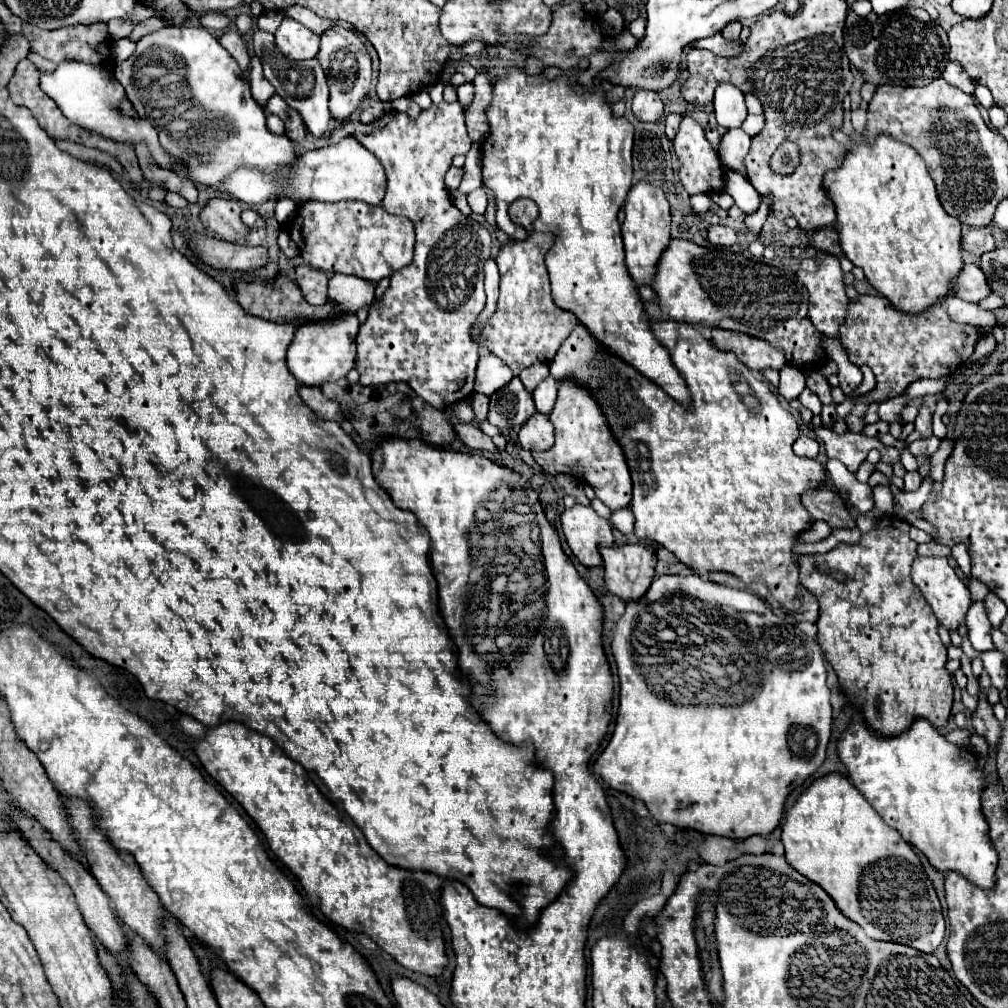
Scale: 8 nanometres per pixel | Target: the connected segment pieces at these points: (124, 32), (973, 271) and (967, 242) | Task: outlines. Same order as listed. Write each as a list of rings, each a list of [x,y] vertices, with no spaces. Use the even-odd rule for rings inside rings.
[[[114,19],[114,21],[108,21],[108,33],[112,39],[120,39],[120,37],[128,37],[130,31],[134,29],[134,21],[120,21],[120,19]]]
[[[964,265],[958,277],[952,281],[952,293],[964,301],[980,301],[986,295],[990,295],[990,287],[986,283],[986,277],[980,267],[976,265]]]
[[[970,229],[968,233],[962,235],[960,245],[962,245],[962,251],[972,253],[972,255],[982,255],[996,247],[994,237],[988,229]]]

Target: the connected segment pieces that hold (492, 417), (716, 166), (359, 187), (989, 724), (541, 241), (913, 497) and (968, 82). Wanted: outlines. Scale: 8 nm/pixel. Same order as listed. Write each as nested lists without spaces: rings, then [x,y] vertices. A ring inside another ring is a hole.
[[[514,377],[502,391],[490,397],[488,421],[500,429],[520,429],[530,415],[536,413],[532,395],[524,389],[518,377]]]
[[[684,117],[672,143],[674,143],[674,153],[678,157],[678,163],[680,163],[680,169],[678,169],[680,183],[690,195],[724,191],[724,169],[720,163],[720,155],[712,147],[712,143],[706,139],[704,127],[700,123],[696,123],[692,117]]]
[[[346,137],[334,145],[326,145],[312,151],[302,151],[296,161],[288,167],[282,167],[276,173],[266,173],[250,167],[238,167],[224,181],[210,187],[212,193],[230,195],[246,205],[262,205],[270,199],[292,199],[296,205],[306,201],[324,201],[338,203],[346,199],[366,201],[370,205],[380,205],[386,191],[386,173],[382,163],[366,151],[354,137]]]
[[[980,693],[978,695],[978,709],[976,713],[972,715],[972,725],[976,729],[978,735],[982,735],[992,747],[996,747],[1000,743],[1000,737],[1002,737],[1002,729],[1000,729],[1000,723],[996,721],[994,713],[992,713],[992,705],[986,701],[986,697]]]
[[[532,233],[526,241],[508,241],[496,257],[500,269],[500,299],[494,317],[484,327],[484,335],[488,339],[488,349],[500,357],[514,375],[538,361],[550,363],[578,323],[576,315],[556,307],[550,295],[544,253],[553,243],[551,233]]]
[[[928,475],[928,477],[924,477],[924,481],[922,481],[922,485],[920,485],[918,491],[914,491],[914,493],[904,493],[904,491],[900,491],[900,493],[896,495],[896,503],[902,507],[900,517],[902,517],[904,521],[908,521],[910,525],[916,525],[916,527],[922,529],[922,531],[924,531],[924,527],[926,527],[928,523],[918,517],[918,509],[924,505],[924,501],[928,499],[930,493],[932,493],[932,477]]]
[[[948,63],[944,73],[942,73],[942,77],[944,77],[946,83],[962,89],[964,93],[974,93],[974,87],[976,87],[974,81],[966,75],[966,71],[958,63]]]

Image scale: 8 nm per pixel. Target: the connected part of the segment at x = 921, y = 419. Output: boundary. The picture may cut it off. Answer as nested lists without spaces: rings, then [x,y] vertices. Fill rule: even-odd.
[[[922,407],[918,411],[918,417],[914,421],[914,427],[916,427],[916,431],[920,433],[922,439],[924,437],[932,437],[932,415],[930,415],[930,411],[926,407]]]

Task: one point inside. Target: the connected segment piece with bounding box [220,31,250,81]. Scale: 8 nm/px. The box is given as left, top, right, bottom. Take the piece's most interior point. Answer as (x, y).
(232, 41)

